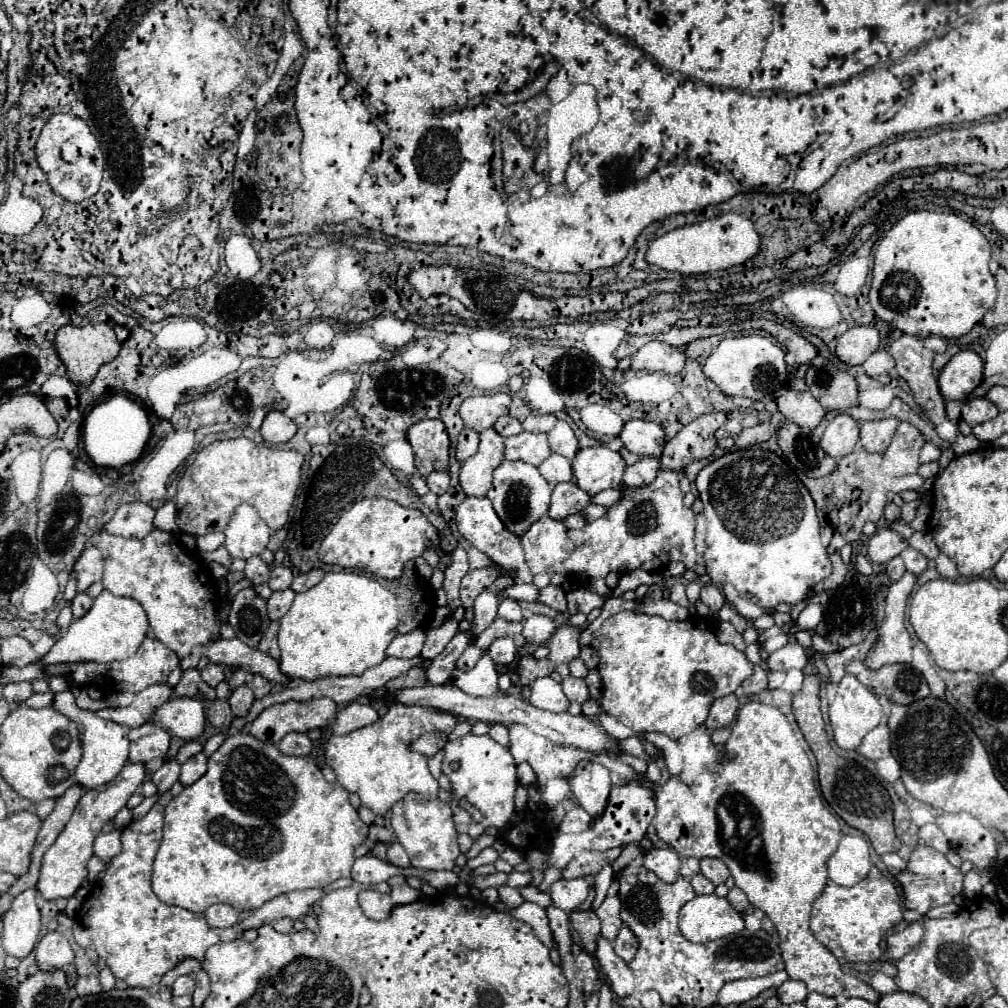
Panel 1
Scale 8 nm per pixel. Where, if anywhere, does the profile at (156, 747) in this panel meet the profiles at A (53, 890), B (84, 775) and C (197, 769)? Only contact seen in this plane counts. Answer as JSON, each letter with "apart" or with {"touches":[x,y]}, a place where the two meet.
{"A":{"touches":[138,763]},"B":{"touches":[128,745]},"C":"apart"}

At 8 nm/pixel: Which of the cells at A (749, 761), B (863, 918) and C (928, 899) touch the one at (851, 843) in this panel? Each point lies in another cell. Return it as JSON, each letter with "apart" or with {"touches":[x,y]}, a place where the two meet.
{"A":{"touches":[827,861]},"B":{"touches":[854,884]},"C":"apart"}

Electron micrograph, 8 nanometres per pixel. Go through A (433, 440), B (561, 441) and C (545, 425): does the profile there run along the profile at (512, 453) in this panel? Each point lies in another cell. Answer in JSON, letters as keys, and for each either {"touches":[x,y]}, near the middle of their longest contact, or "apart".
{"A":"apart","B":{"touches":[548,443]},"C":{"touches":[535,432]}}

